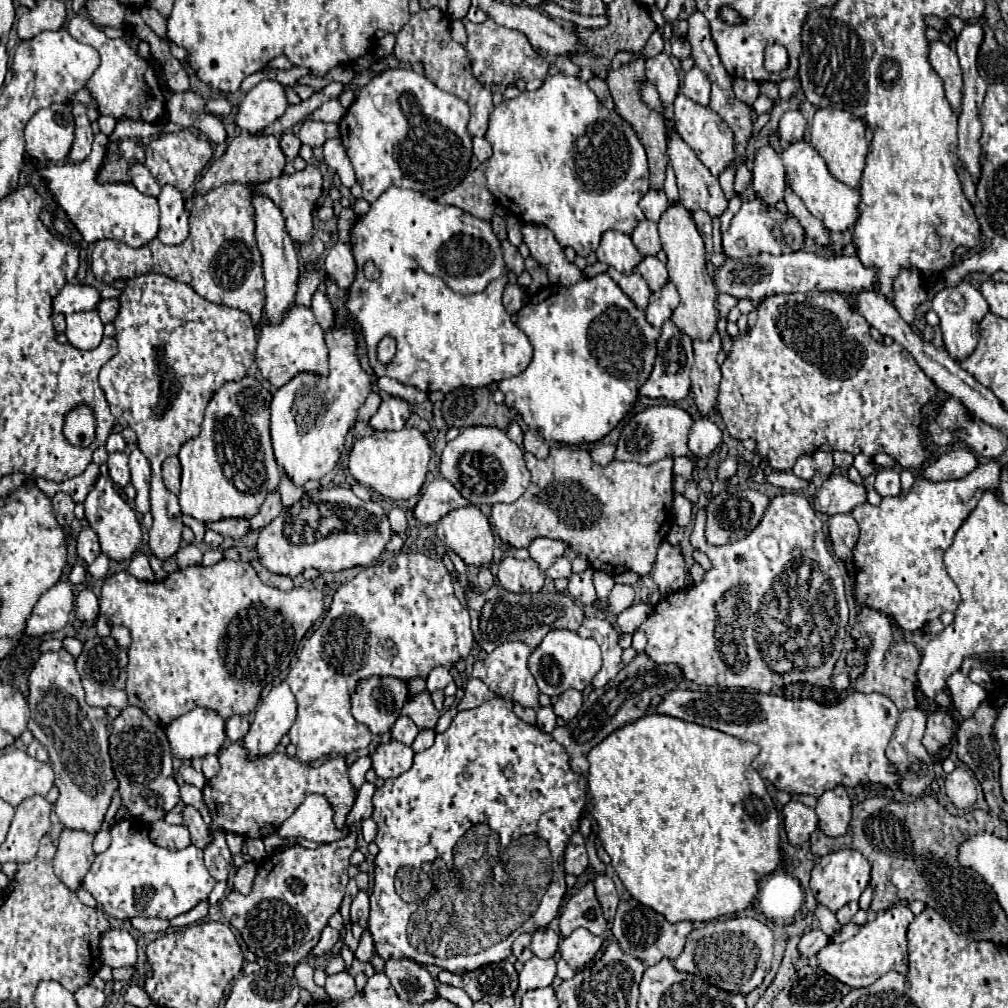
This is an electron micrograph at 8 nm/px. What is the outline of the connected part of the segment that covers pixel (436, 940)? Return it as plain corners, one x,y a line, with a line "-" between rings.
495,698
495,700
489,700
489,702
485,702
485,704
477,706
477,708
473,708
473,710
459,712
459,714
453,718
451,726
449,726
443,734
437,734
437,736
435,736
435,744
433,744
431,748
427,748
427,750
415,754
413,766
411,766
407,772
403,772
403,774
397,776
397,778
385,780
385,784
383,784
381,788
377,788
375,794
373,794
373,806
375,806
375,810
373,810
373,820
377,822
375,844
379,846
379,854
375,856
375,874
373,874
373,890
371,890
369,930
371,930
373,942
375,942
375,952
377,952
383,960
391,960
391,958
395,958
395,960
399,960
399,958
409,958
409,960
419,962
419,964
435,964
435,966
439,966
439,968
443,968
443,970
449,970
449,972
453,972
453,974
463,974
463,972
475,970
475,968
479,968
479,966
483,966
483,964
501,962
501,960
509,958
509,956
511,956
511,944
513,944
521,934
525,934
525,932
533,934
535,930
545,928
545,926
557,916
559,904
561,904
561,900
563,900
563,896
565,896
565,890
567,890
567,886
565,886
565,868
563,868
563,854
565,854
565,848
567,848
567,842
569,842
571,834
579,830
579,818
581,818
581,812
583,812
583,808
585,808
585,796
587,796
587,780
585,780
581,774
575,774
575,772
571,770
567,750
565,750
559,742
555,742
551,734
545,734
539,726
525,724
521,718
517,718
515,712
513,712
513,704
511,704
509,700

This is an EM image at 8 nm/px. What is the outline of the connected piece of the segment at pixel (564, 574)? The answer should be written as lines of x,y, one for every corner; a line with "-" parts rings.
561,556
547,572
545,572
549,578
569,578
573,572
571,572
571,562
565,558
565,556

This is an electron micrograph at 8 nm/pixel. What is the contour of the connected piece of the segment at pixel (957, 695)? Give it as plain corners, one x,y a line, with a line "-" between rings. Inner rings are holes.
961,670
947,678
947,688
949,688
951,700
963,720
973,718
979,704
987,698
987,692
981,686
977,686
975,682
971,682
969,676
963,674

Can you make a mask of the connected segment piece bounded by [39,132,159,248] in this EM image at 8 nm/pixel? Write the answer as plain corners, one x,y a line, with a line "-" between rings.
97,132
93,140
93,152
87,160
77,164
63,164
63,166
57,164
43,166
39,168
39,174
41,178
45,178
53,200
67,212
67,218
75,224
75,228
81,232
85,242
113,238
133,248
139,248
157,236
159,230
157,198
141,194
133,184
95,182
106,157
107,142
109,138
103,132

